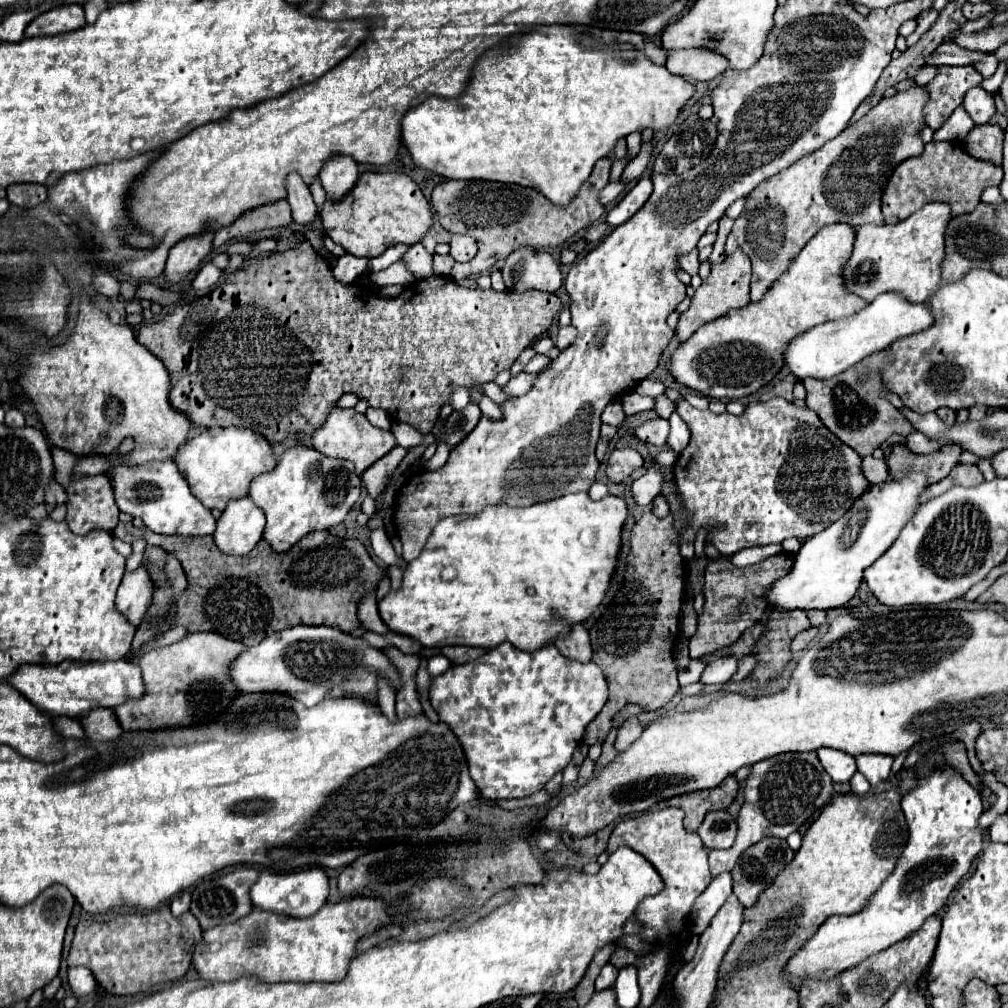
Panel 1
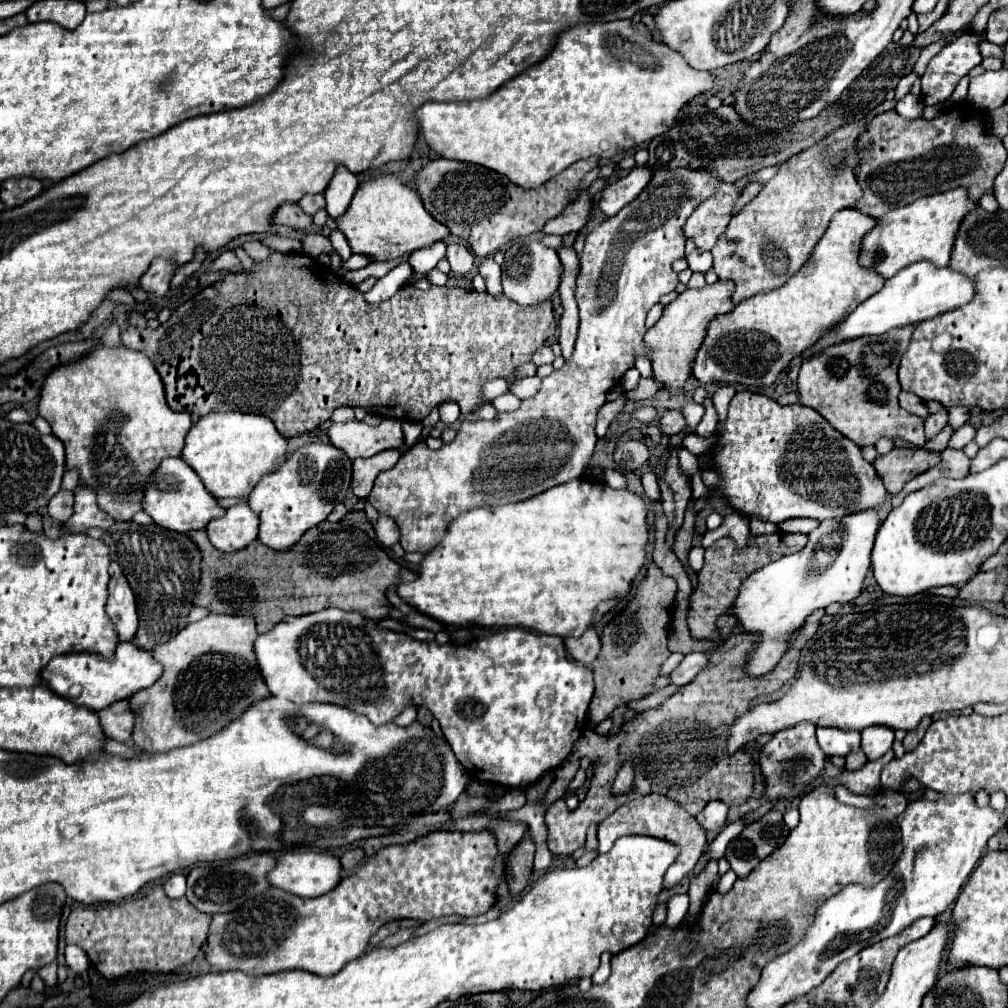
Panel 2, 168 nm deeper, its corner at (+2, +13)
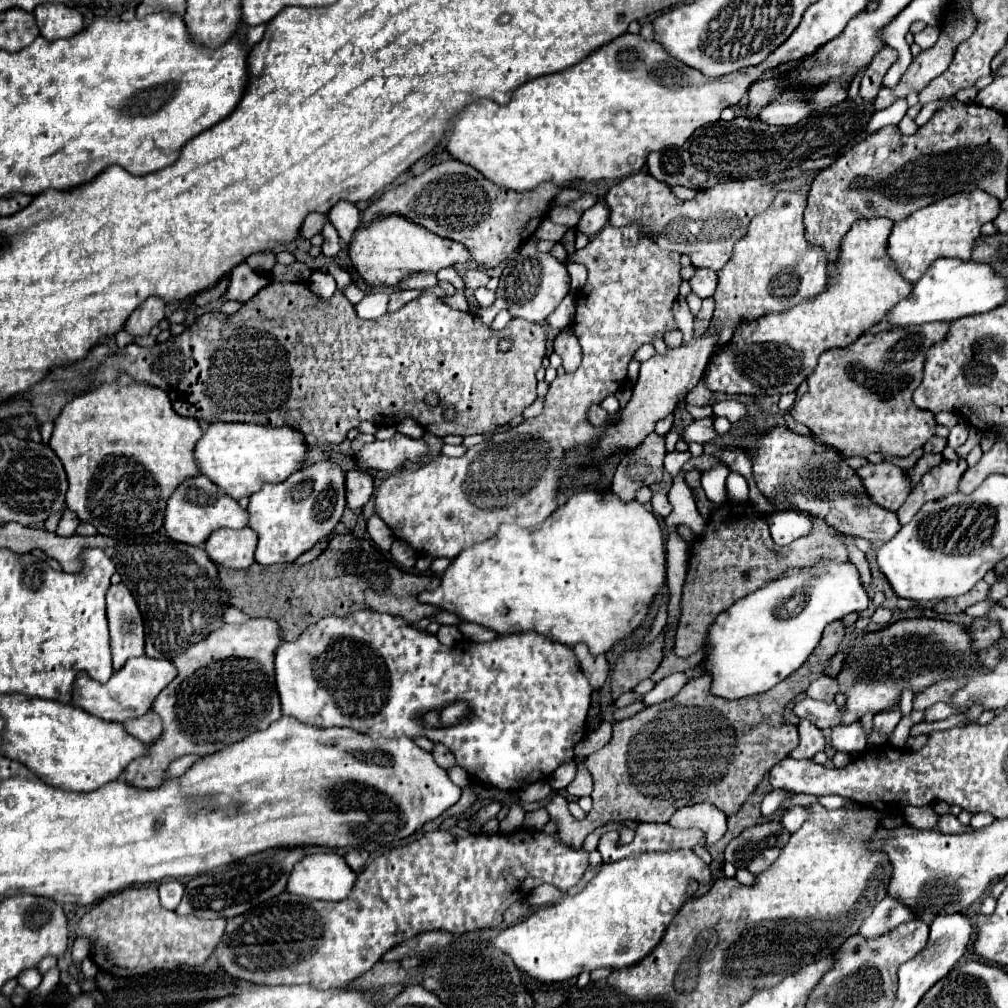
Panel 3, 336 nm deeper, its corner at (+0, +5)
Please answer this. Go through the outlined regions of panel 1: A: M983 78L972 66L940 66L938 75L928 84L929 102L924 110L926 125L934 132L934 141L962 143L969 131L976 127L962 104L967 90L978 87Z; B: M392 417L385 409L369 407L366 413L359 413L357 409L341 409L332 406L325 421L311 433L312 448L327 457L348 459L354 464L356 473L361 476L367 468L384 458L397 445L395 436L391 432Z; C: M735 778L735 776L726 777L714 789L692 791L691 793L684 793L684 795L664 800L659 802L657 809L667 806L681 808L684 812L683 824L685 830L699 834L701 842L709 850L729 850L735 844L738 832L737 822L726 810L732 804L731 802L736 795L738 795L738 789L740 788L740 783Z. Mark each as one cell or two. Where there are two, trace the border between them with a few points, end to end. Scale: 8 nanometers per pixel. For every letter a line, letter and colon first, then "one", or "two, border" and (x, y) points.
A: two, border (961, 106), (937, 130), (933, 131)
B: two, border (366, 413), (371, 423), (389, 430)
C: two, border (725, 810), (711, 810), (696, 828), (696, 831)

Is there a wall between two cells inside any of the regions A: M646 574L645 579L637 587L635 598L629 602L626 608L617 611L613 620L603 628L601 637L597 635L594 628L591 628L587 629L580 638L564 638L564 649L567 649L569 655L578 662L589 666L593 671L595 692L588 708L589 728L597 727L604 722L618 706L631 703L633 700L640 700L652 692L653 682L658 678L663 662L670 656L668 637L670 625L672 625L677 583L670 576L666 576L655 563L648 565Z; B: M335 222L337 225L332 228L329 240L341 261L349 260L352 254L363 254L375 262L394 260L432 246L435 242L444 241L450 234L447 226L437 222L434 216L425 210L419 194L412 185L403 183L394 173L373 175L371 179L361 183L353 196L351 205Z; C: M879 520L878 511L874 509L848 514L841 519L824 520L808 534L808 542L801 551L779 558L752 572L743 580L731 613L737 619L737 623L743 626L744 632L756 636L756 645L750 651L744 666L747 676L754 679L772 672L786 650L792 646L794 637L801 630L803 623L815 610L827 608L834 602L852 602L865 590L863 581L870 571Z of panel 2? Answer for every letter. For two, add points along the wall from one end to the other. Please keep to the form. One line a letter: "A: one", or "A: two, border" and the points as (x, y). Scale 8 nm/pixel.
A: two, border (600, 637), (601, 647), (594, 660), (588, 665)
B: two, border (334, 228), (337, 228), (344, 235), (353, 253)
C: one

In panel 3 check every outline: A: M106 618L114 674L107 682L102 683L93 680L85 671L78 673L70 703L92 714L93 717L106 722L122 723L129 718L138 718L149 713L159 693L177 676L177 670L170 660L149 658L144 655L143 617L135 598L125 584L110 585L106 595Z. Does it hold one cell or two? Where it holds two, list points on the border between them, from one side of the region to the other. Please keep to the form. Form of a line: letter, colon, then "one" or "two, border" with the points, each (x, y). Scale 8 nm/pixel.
A: two, border (143, 655), (130, 657), (114, 670)

